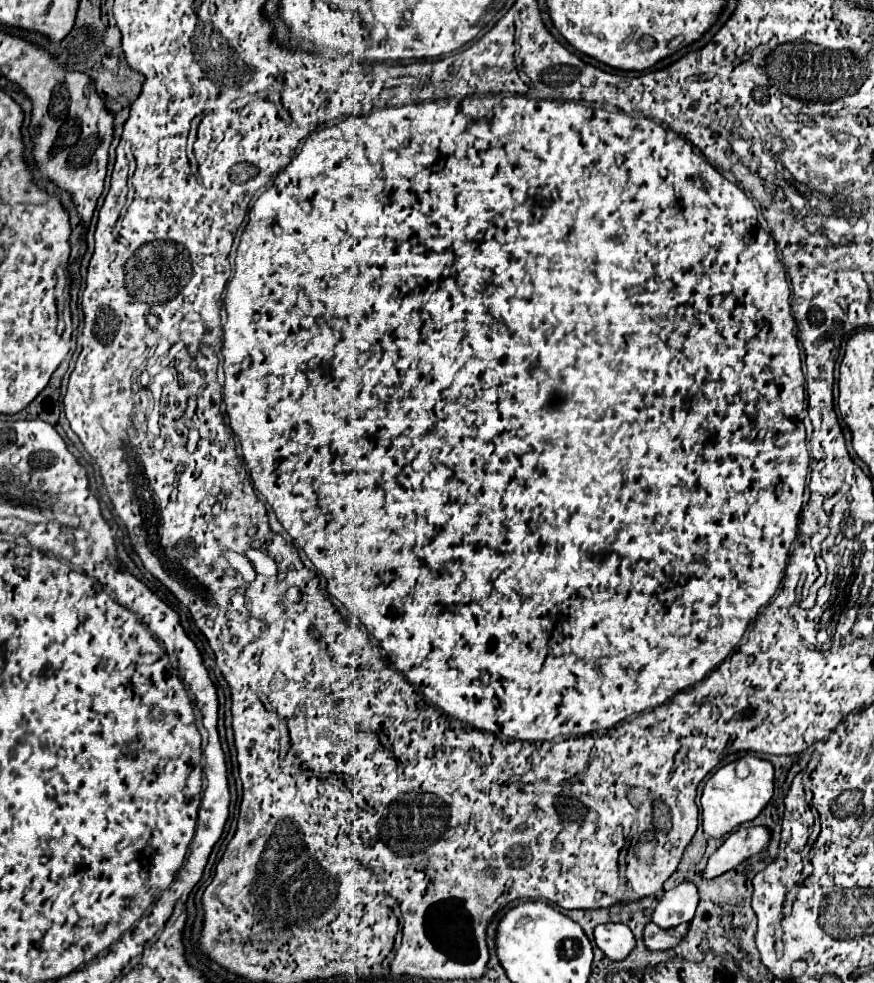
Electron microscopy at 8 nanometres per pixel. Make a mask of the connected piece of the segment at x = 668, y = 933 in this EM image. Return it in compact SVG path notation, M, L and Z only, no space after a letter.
M652 922L644 928L644 946L648 950L668 950L674 948L686 934L688 924L680 924L672 930L660 930L656 926L652 926Z

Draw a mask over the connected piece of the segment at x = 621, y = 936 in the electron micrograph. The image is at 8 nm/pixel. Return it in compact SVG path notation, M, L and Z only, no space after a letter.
M612 922L598 924L594 928L594 942L610 960L624 960L636 946L630 928L626 924L612 924Z

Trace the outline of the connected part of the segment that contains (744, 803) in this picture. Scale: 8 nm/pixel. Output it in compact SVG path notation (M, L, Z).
M752 756L750 764L750 774L740 780L734 774L734 762L718 768L706 782L700 798L700 808L702 808L702 830L704 834L712 838L720 838L728 832L732 832L736 826L754 820L764 806L770 802L774 794L774 766L768 760Z

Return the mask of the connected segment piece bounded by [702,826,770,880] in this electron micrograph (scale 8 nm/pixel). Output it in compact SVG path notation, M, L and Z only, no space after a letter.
M764 826L738 828L708 858L708 864L702 870L702 878L710 880L710 878L716 878L716 876L722 876L724 872L736 868L742 860L762 852L768 846L768 842L770 842L770 832Z

